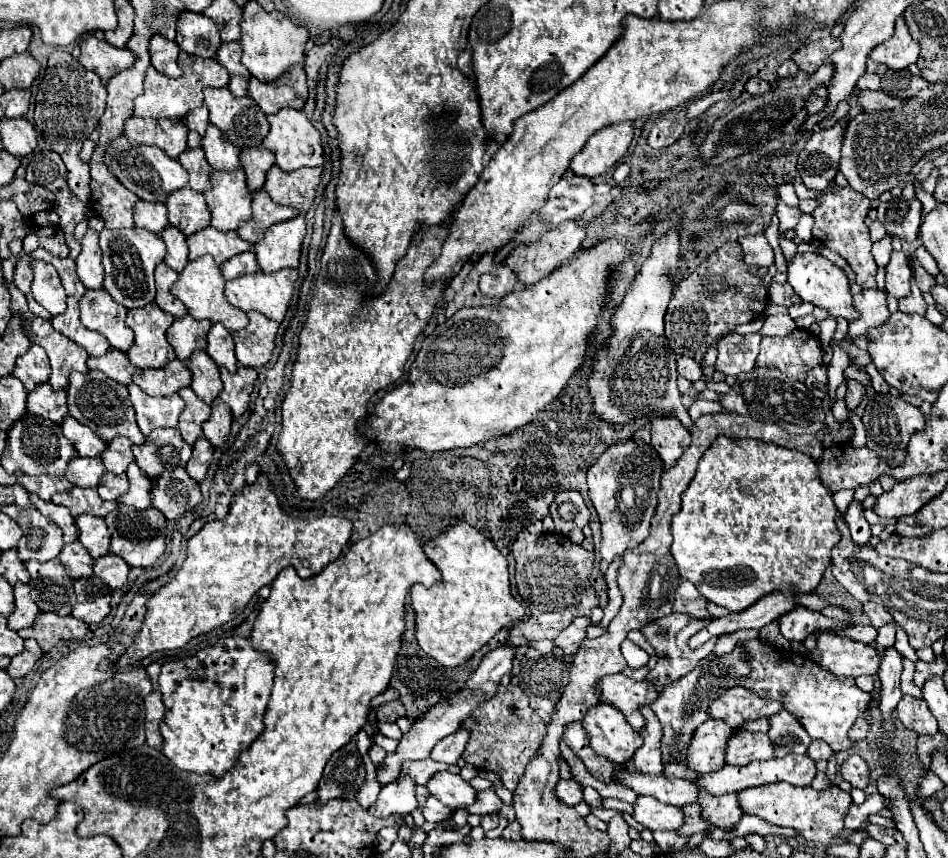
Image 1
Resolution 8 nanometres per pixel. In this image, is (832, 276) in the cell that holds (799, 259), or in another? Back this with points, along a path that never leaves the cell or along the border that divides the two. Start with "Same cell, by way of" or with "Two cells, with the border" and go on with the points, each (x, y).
Same cell, by way of (803, 273), (832, 278)

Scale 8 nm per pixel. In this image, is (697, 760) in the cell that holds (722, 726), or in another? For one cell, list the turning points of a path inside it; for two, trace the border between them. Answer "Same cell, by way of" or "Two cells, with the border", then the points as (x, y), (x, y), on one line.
Same cell, by way of (717, 742)

